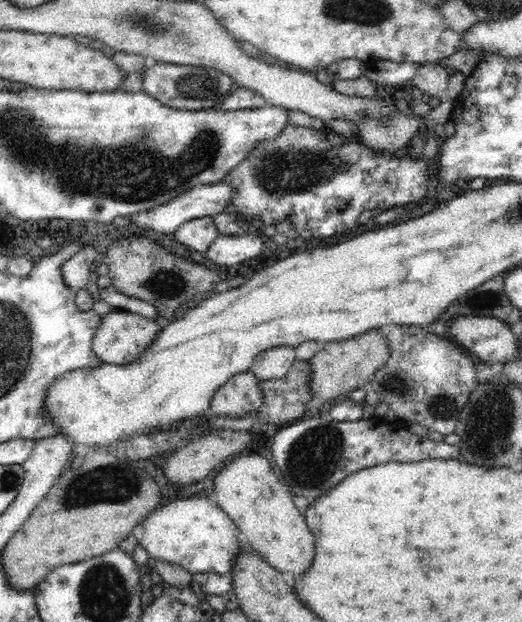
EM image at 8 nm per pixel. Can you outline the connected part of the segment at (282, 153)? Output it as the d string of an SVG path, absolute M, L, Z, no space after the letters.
M287 124L277 138L257 144L259 146L253 148L249 156L223 180L236 190L232 201L233 213L239 214L242 221L257 217L264 224L272 225L291 220L301 239L339 236L353 228L365 210L382 213L397 207L415 206L428 191L430 162L424 158L413 160L407 152L401 158L395 157L395 151L379 154L367 148L358 135L355 139L346 139L326 127L311 129Z

